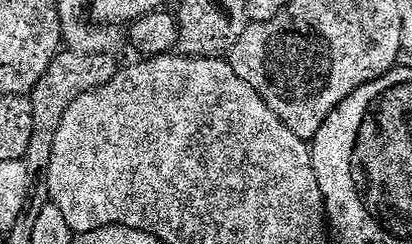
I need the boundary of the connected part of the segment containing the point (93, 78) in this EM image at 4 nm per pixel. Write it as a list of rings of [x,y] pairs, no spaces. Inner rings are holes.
[[[67,50],[57,55],[49,65],[47,75],[40,78],[38,87],[33,92],[34,132],[30,151],[25,157],[28,173],[46,173],[47,165],[51,163],[51,141],[59,129],[63,111],[81,94],[92,92],[94,88],[100,88],[115,77],[117,63],[115,64],[113,57],[111,54],[80,54]]]

